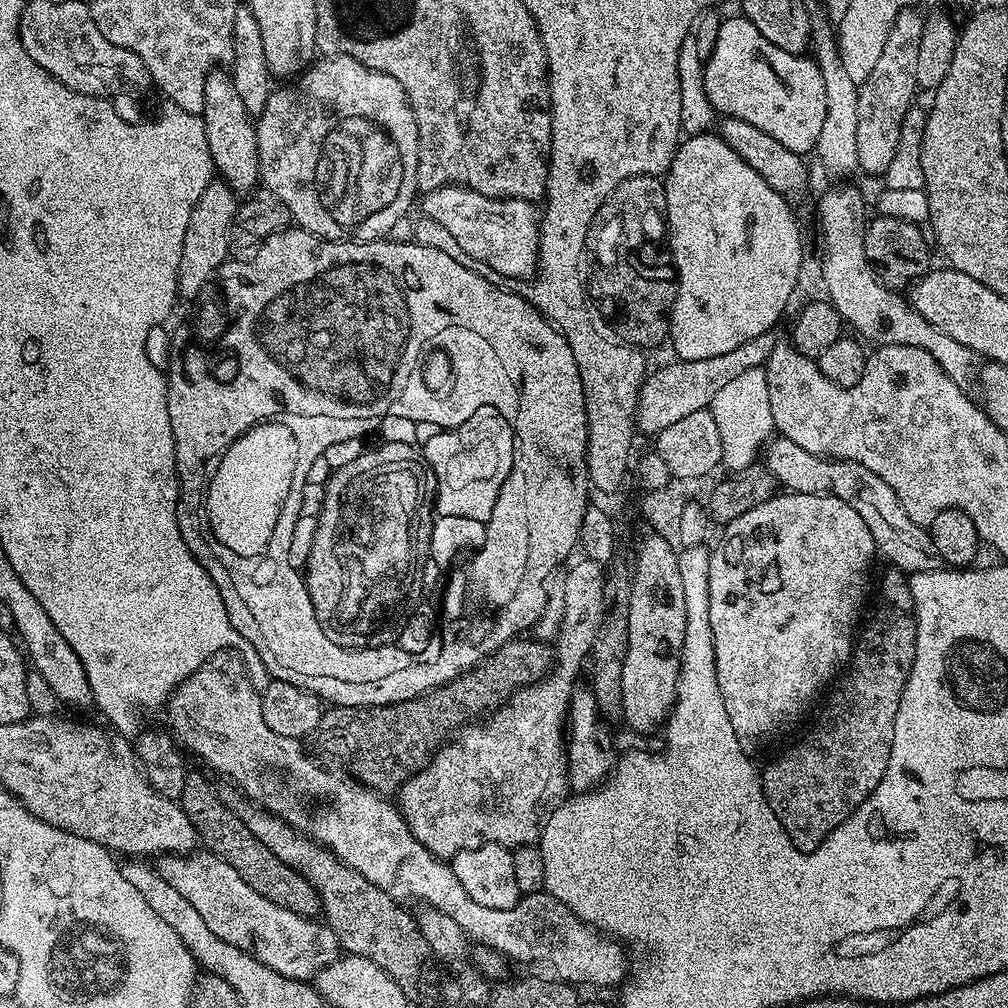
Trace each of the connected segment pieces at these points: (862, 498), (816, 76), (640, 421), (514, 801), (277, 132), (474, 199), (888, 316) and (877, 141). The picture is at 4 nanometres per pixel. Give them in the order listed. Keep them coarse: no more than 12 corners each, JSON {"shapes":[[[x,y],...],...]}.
{"shapes":[[[782,435],[762,460],[781,489],[849,504],[879,555],[911,574],[941,567],[923,524],[853,460]],[[743,14],[706,57],[713,113],[811,153],[822,70]],[[764,332],[729,353],[677,359],[645,375],[637,433],[708,408],[714,394],[767,363]],[[605,575],[562,587],[548,675],[461,727],[398,789],[414,838],[535,845],[569,795],[568,703]],[[349,56],[273,87],[263,187],[323,240],[418,196],[402,86]],[[454,184],[425,192],[446,226],[477,265],[515,280],[540,262],[529,201]],[[860,192],[820,200],[827,299],[857,337],[924,348],[957,382],[974,354],[882,284]],[[898,14],[859,85],[861,173],[884,174],[918,95],[925,17]]]}

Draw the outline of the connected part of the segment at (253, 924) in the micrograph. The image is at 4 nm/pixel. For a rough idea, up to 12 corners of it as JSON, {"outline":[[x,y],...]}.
{"outline":[[220,856],[154,867],[222,942],[305,982],[340,959],[327,923]]}

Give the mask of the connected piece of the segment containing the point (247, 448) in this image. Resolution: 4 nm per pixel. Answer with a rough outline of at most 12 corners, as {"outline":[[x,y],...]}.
{"outline":[[260,428],[211,480],[218,540],[264,552],[288,489],[295,438]]}

